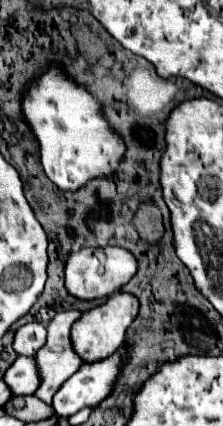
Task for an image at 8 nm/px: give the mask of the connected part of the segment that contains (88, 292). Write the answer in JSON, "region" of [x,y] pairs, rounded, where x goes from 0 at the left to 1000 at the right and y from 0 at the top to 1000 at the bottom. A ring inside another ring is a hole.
{"region":[[[475,577],[475,582],[368,582],[359,592],[332,592],[296,610],[296,676],[341,700],[368,704],[422,704],[422,700],[484,700],[511,685],[529,685],[601,643],[610,643],[610,601],[538,577]]]}

